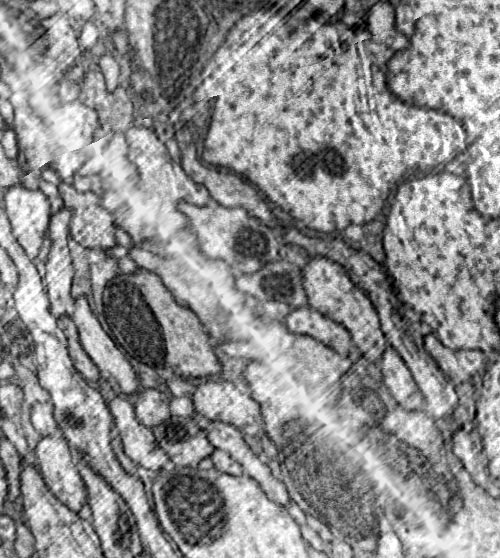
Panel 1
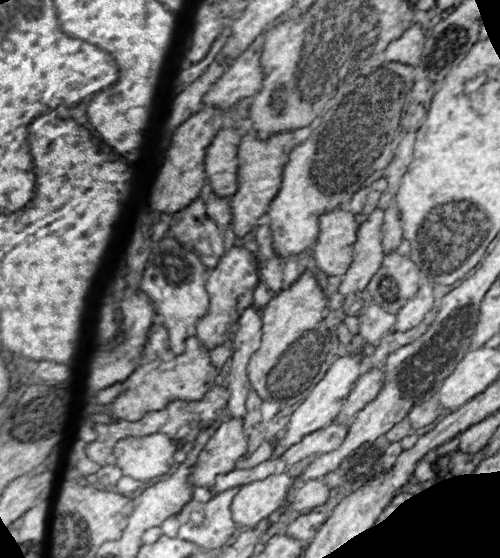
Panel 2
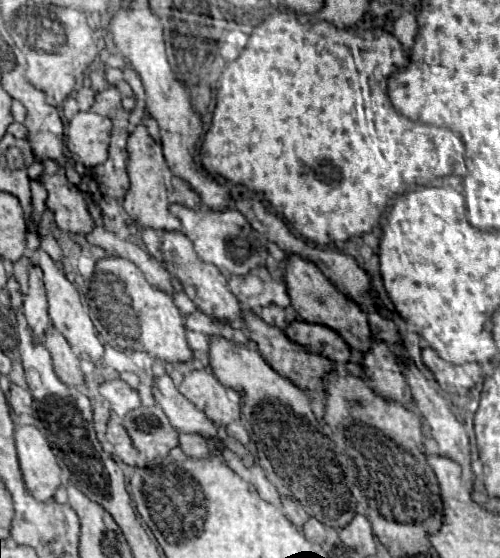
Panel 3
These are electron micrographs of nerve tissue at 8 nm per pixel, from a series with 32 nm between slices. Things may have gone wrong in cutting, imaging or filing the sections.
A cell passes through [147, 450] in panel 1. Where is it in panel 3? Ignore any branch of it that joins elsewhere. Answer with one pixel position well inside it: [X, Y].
[124, 450]

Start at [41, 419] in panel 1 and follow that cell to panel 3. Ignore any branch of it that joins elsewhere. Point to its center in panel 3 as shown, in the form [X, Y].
[22, 399]

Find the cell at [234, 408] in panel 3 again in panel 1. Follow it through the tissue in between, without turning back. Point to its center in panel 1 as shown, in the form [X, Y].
[219, 402]

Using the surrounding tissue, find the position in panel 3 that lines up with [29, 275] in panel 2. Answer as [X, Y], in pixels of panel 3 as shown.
[327, 67]

